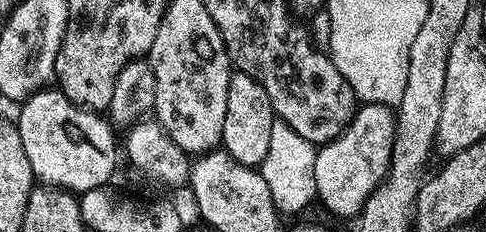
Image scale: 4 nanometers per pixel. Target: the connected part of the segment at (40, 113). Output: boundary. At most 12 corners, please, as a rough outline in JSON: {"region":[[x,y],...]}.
{"region":[[48,86],[17,123],[40,185],[82,194],[115,172],[112,125]]}

